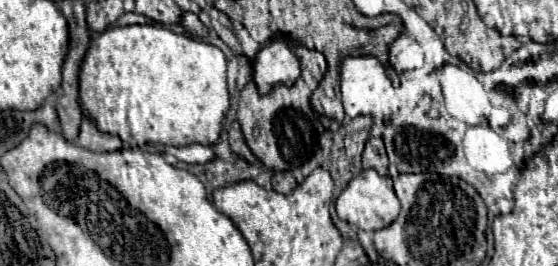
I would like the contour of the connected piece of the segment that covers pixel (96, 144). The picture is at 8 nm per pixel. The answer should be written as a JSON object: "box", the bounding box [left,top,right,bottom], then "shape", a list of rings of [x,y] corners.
{"box":[78,118,122,152],"shape":[[[88,118],[82,120],[78,144],[82,148],[94,150],[94,152],[114,152],[114,150],[120,150],[122,148],[122,140],[118,136],[100,134],[100,130]]]}

